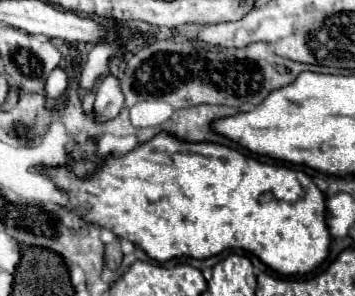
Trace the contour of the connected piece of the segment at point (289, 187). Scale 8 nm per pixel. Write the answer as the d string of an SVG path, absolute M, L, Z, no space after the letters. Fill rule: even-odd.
M159 133L125 155L107 155L103 159L97 153L97 141L87 139L71 147L69 161L89 161L95 165L85 177L75 175L71 165L45 167L45 175L69 197L69 207L83 221L105 227L117 237L135 243L159 263L183 255L207 259L225 249L243 249L255 253L281 275L303 275L321 265L329 253L331 235L325 223L325 195L303 171L261 163L219 143L183 141L171 133Z

